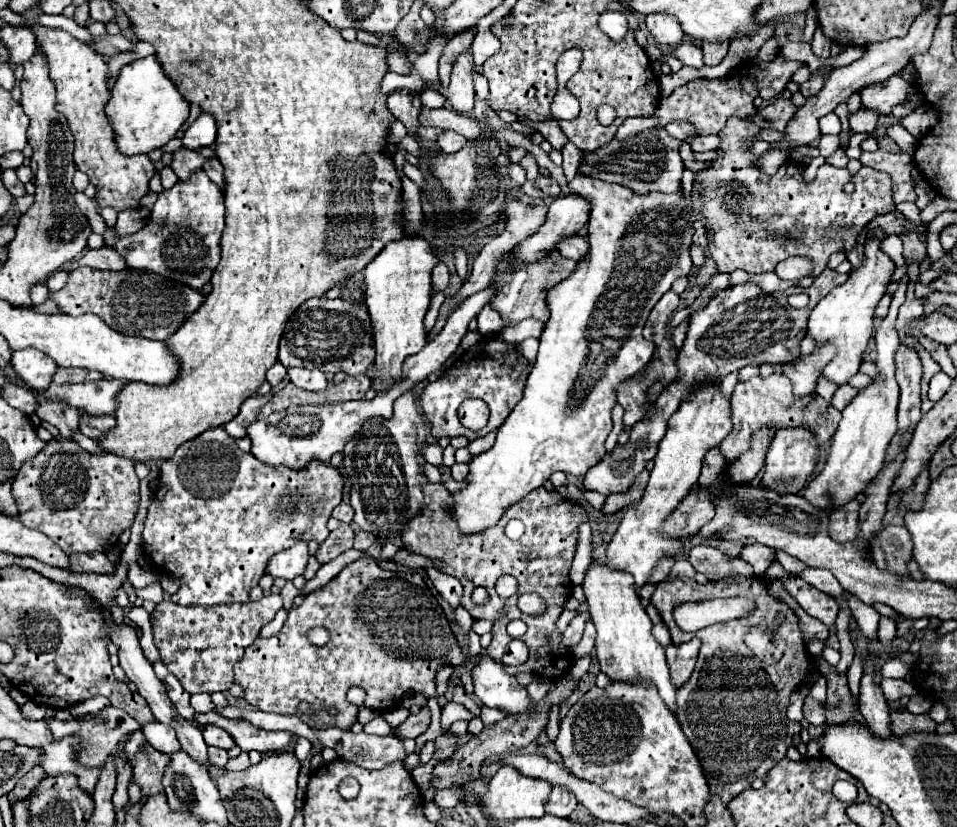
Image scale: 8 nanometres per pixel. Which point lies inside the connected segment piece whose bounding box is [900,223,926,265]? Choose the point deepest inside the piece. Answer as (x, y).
(914, 250)

